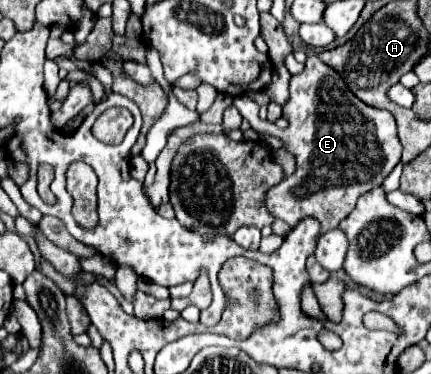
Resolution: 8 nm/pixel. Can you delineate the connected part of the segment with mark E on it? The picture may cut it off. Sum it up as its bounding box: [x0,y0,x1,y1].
[234,55,402,237]

